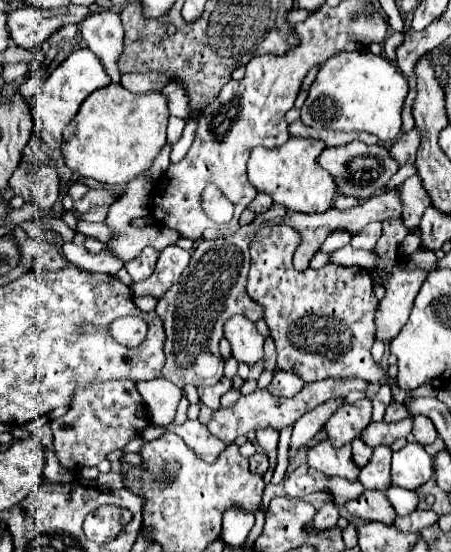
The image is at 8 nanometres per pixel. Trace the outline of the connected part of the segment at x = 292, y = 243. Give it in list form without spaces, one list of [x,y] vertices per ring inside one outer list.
[[[263,226],[255,234],[255,238],[251,240],[251,270],[249,270],[249,280],[247,280],[247,294],[251,296],[251,300],[255,300],[259,306],[263,306],[263,318],[265,318],[269,330],[271,330],[271,338],[275,340],[275,348],[277,348],[277,366],[281,370],[297,374],[305,382],[315,382],[315,380],[323,380],[323,378],[335,378],[335,380],[339,380],[339,378],[347,378],[347,380],[359,378],[359,380],[365,380],[365,382],[385,380],[389,384],[391,380],[385,378],[385,372],[375,364],[375,360],[373,360],[373,356],[369,352],[371,346],[373,346],[373,340],[375,340],[375,308],[379,304],[379,300],[373,294],[373,276],[371,276],[371,270],[365,270],[361,266],[339,266],[339,264],[329,262],[321,270],[307,268],[305,272],[297,272],[293,268],[293,254],[295,254],[295,250],[297,250],[299,244],[301,244],[301,238],[299,238],[299,234],[291,226]]]

